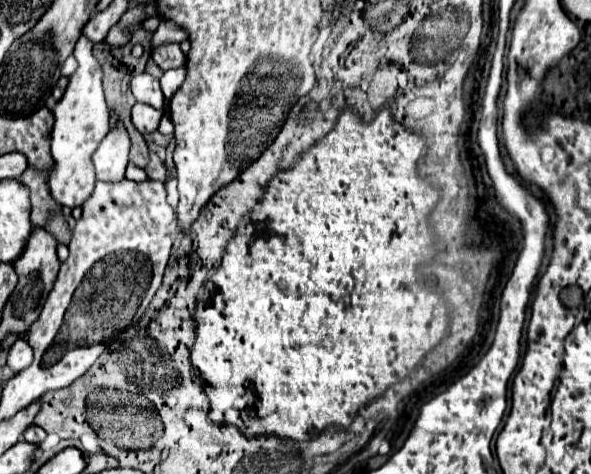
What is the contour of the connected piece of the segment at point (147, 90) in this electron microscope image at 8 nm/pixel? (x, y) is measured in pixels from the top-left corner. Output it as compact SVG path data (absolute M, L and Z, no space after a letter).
M149 73L135 75L131 81L131 91L139 103L151 105L155 109L165 107L165 99L163 99L163 91L159 87L159 79L151 77Z

